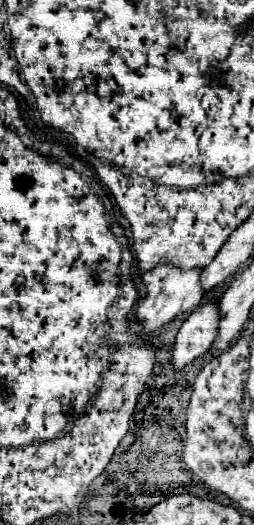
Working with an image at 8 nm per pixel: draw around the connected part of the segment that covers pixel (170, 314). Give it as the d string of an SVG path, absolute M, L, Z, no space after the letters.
M160 262L154 268L142 272L142 280L146 284L146 296L138 304L136 316L144 324L144 334L164 330L166 324L170 320L174 320L178 314L196 310L200 306L200 300L204 298L204 288L202 288L202 282L200 282L202 274L204 274L204 268L184 270L176 264L166 264L166 262Z

